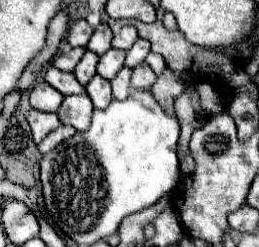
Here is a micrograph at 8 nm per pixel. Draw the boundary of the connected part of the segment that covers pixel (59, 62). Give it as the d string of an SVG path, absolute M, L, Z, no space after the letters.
M73 48L69 54L59 54L55 60L53 60L53 66L59 68L59 70L65 70L65 72L73 72L77 62L81 60L85 48Z

